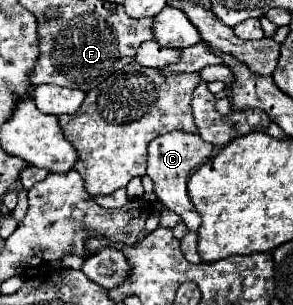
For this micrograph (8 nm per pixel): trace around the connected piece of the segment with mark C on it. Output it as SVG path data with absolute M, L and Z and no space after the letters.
M171 131L163 137L157 137L151 141L149 145L149 165L147 165L147 175L153 179L155 183L155 193L157 193L157 199L171 211L175 211L177 215L181 215L185 219L185 225L191 229L191 231L197 231L199 229L199 223L201 223L201 217L199 213L195 211L189 195L187 195L187 179L189 175L203 163L211 157L213 153L213 147L209 143L205 143L199 135L187 135L183 131Z

